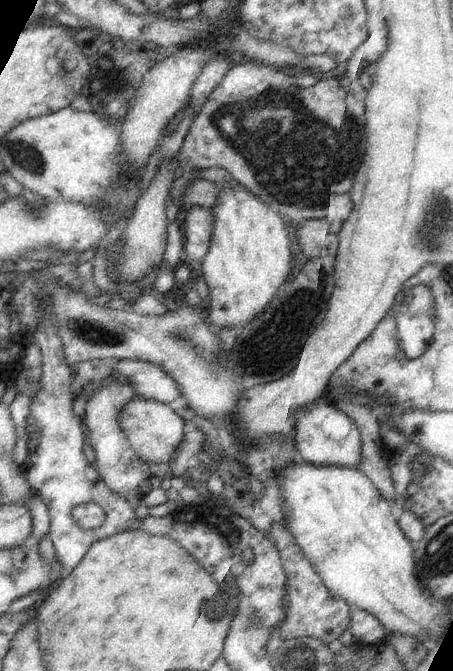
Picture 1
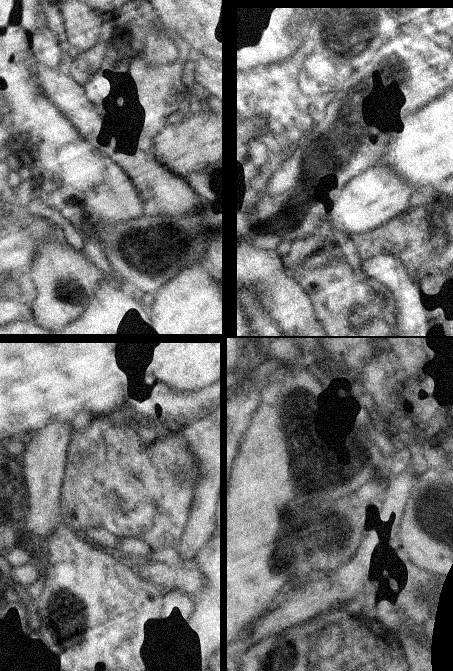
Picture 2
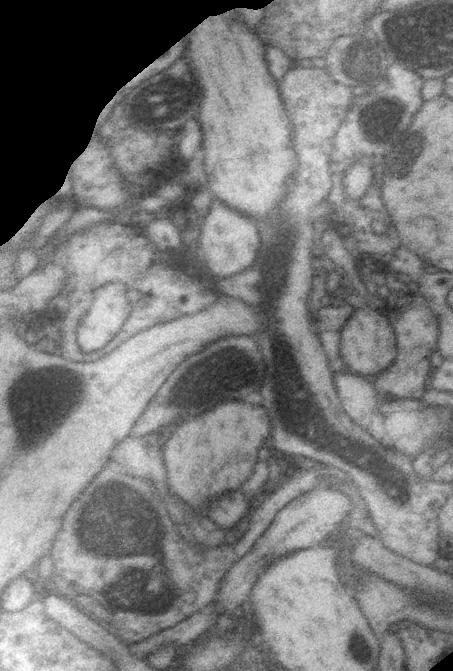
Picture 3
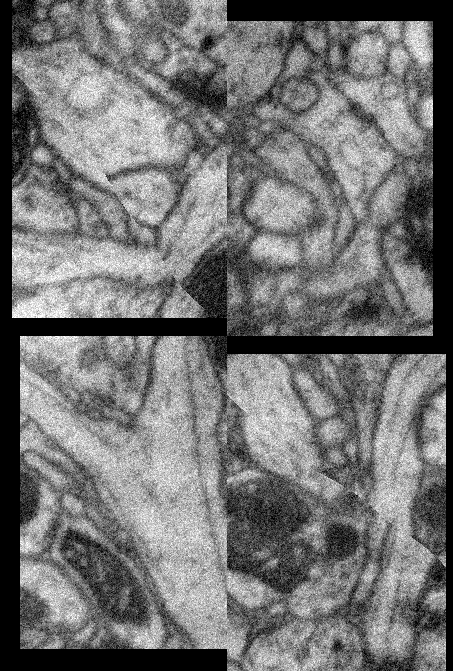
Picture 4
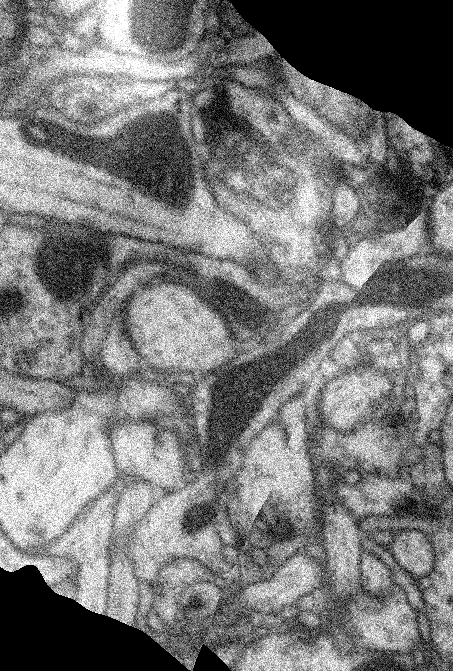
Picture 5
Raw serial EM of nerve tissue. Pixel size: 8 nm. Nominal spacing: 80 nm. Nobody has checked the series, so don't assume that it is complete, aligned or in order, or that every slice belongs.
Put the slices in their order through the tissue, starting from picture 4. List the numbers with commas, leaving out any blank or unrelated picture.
4, 1, 3, 5, 2

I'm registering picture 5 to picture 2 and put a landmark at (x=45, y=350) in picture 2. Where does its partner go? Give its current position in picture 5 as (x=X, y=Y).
(x=104, y=445)

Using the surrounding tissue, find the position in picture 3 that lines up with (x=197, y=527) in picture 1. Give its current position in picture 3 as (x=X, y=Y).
(x=370, y=244)

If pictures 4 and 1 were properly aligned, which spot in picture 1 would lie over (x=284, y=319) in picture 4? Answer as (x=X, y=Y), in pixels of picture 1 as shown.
(x=177, y=313)

